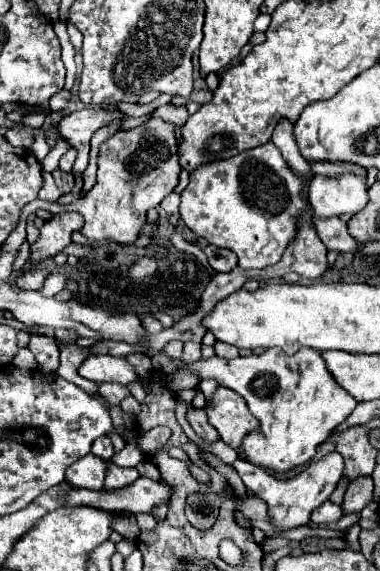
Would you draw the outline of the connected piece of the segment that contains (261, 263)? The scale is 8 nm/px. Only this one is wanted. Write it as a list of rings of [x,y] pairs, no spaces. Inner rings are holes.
[[[267,142],[263,146],[243,150],[233,158],[221,162],[209,162],[193,170],[187,188],[181,192],[181,218],[195,234],[203,236],[209,244],[219,248],[229,248],[239,258],[239,268],[253,270],[253,268],[267,268],[281,260],[281,254],[289,240],[295,236],[295,220],[303,212],[303,198],[301,198],[303,180],[295,176],[295,172],[287,166],[281,158],[281,152]]]

